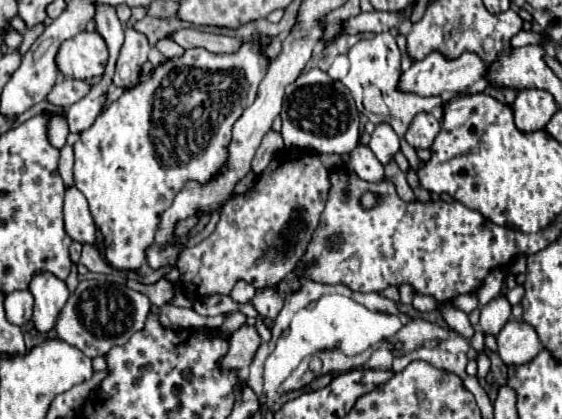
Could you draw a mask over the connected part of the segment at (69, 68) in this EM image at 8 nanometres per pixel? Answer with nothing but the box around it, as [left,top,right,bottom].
[55,32,107,80]

